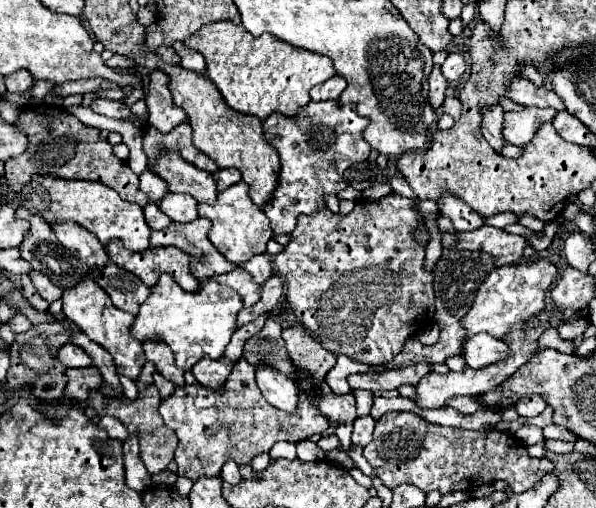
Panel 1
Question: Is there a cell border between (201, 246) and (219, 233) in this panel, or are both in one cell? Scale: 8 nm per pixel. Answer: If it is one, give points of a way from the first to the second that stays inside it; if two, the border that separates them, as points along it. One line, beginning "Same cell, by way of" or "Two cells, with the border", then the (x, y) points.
Two cells, with the border (199, 217), (210, 220), (212, 223), (208, 234), (210, 242), (228, 262), (235, 264), (235, 267)

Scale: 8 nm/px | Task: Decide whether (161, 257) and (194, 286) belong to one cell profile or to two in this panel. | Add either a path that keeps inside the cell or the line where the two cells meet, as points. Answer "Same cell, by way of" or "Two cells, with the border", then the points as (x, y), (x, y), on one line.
Same cell, by way of (182, 273)

